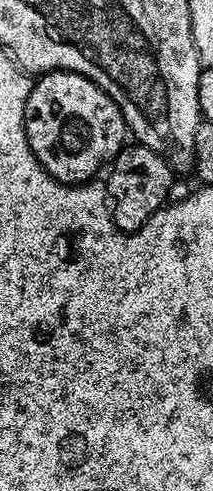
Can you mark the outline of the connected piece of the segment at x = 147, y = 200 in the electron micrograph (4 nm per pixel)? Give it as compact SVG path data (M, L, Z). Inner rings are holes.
M140 144L126 145L113 159L111 169L107 189L115 224L126 232L141 230L150 216L166 205L168 198L165 197L173 186L175 171L151 148Z

